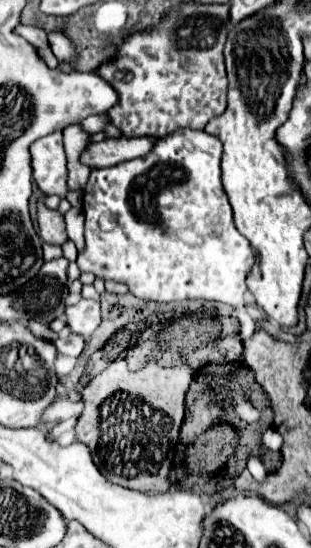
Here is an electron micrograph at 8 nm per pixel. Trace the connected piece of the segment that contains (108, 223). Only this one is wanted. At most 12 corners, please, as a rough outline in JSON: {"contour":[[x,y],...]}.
{"contour":[[221,141],[95,169],[79,269],[243,307],[255,263]]}

